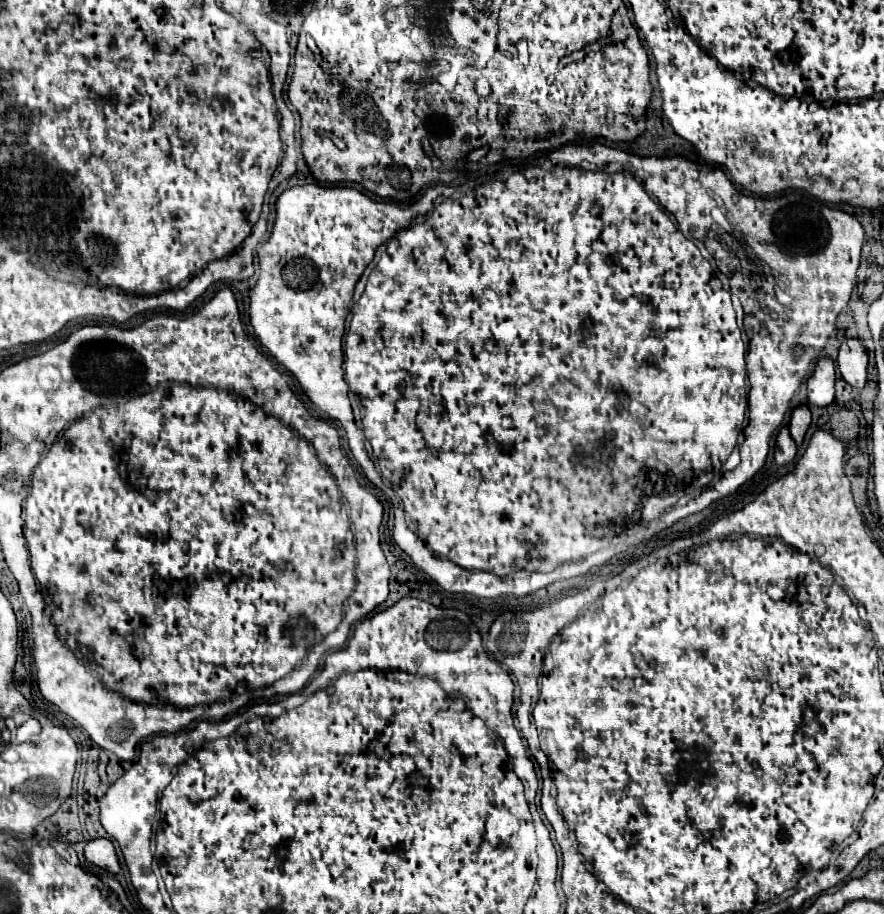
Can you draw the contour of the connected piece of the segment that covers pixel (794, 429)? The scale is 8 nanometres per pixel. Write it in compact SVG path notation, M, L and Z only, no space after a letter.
M800 404L794 408L792 412L792 420L790 420L790 434L796 440L796 444L802 444L802 438L808 430L810 424L810 410L806 404Z

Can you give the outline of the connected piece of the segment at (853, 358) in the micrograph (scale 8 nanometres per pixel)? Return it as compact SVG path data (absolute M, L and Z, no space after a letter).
M846 340L838 352L838 370L842 378L856 390L862 390L866 384L866 366L868 354L866 346L860 340Z

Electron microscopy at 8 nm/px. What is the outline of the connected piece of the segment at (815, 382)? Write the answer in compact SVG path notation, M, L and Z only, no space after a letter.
M820 358L812 376L808 378L808 402L814 406L828 406L834 402L834 362Z

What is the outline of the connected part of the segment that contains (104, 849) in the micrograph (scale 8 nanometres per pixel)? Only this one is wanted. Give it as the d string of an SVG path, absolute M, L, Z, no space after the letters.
M108 838L90 840L84 846L84 856L86 856L88 862L92 862L92 864L96 864L96 866L112 872L112 874L120 872L120 864L118 864L118 856L116 856L114 844Z

